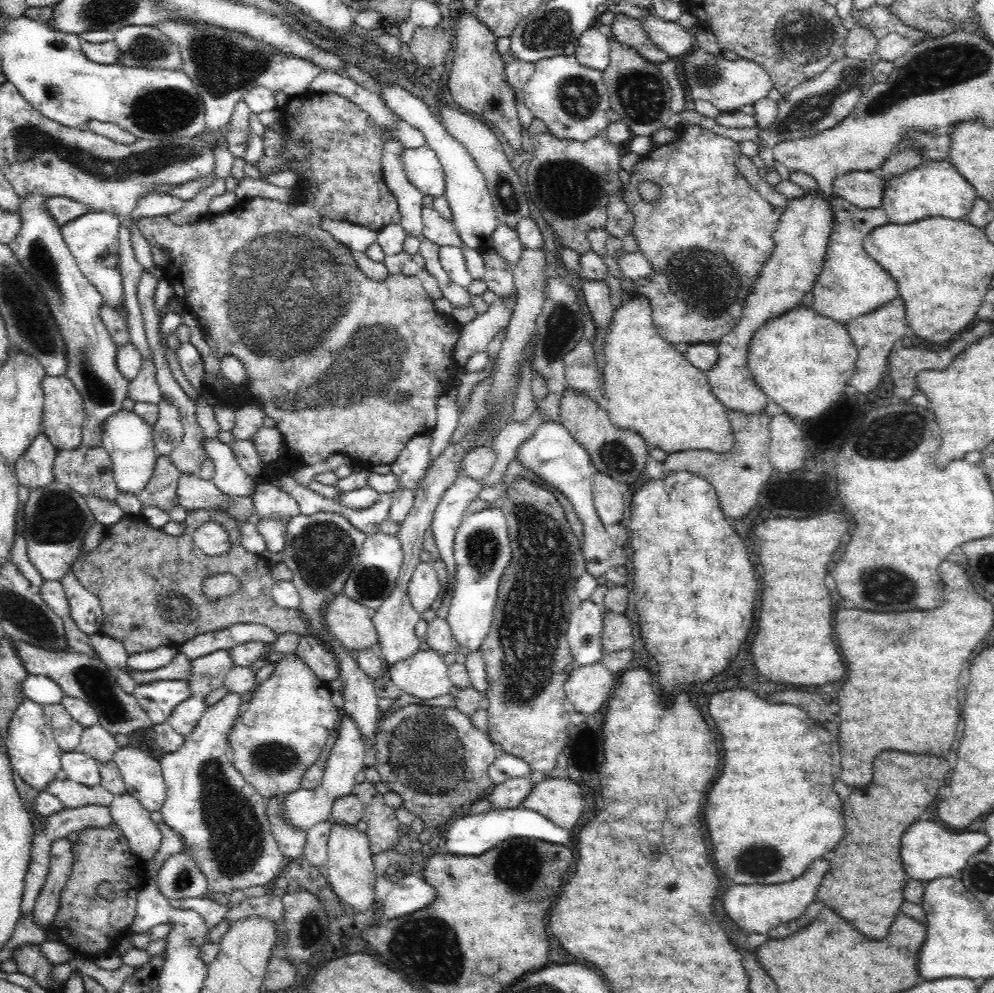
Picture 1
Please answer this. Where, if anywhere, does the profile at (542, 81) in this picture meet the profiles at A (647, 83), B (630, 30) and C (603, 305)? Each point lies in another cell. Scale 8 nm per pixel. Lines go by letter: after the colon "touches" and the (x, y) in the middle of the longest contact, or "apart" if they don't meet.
A: touches (606, 90)
B: apart
C: apart

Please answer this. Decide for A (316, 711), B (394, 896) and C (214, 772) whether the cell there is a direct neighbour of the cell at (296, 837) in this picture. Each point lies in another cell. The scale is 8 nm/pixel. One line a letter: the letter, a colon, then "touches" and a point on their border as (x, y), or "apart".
A: touches (275, 795)
B: apart
C: touches (271, 830)

